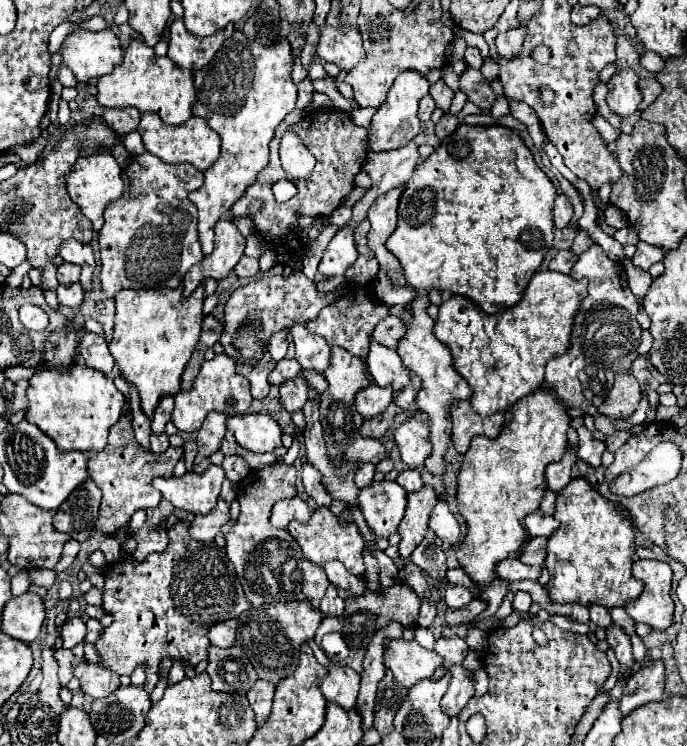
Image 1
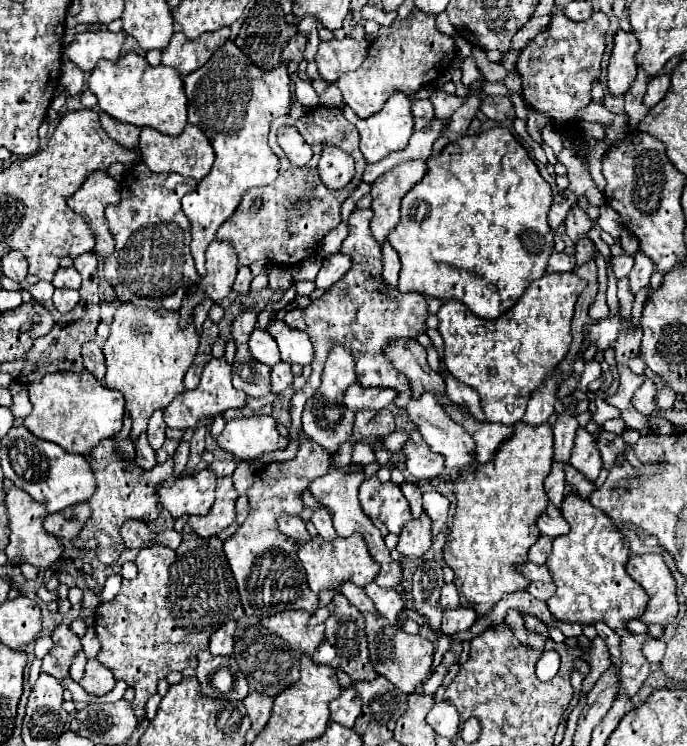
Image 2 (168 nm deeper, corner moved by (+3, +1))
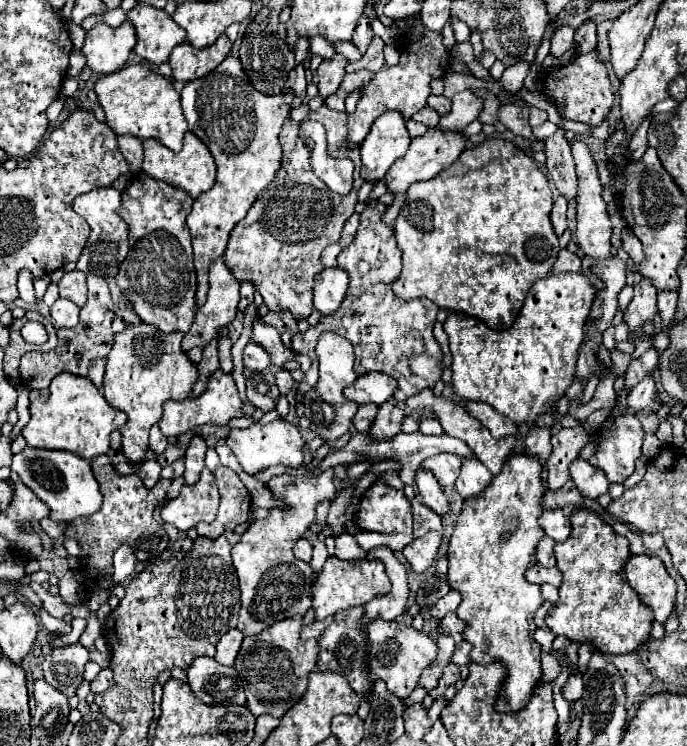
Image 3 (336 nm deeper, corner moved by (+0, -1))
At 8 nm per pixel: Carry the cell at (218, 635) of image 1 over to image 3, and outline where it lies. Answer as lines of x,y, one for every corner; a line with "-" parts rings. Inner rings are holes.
233,628
229,630
227,634
221,636
221,640
217,642
217,654
215,654
215,660
223,666
233,666
235,658
237,658
237,652
241,648
241,640
243,640
243,634

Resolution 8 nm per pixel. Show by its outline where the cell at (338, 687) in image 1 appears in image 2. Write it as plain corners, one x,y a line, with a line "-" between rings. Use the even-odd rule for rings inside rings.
354,686
342,688
340,696
330,702
330,718
342,726
352,728
356,718
360,716
360,708
362,708
362,702
356,688

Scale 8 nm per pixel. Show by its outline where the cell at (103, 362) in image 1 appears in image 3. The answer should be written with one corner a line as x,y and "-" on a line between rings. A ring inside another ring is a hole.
103,358
93,360
93,362
91,362
91,368
89,368
89,378
91,378
91,382
93,382
97,388
101,388
103,374
105,374
105,360
103,360

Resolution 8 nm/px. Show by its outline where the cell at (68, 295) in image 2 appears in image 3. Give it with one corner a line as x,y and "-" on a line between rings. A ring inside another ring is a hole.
59,298
51,306
51,318
55,320
57,328
73,328
79,324
79,308
75,304
71,304
69,300

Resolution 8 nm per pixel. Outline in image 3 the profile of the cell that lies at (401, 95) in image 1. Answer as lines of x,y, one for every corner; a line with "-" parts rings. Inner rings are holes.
385,112
373,122
371,132
361,144
361,176
365,182
385,178
391,164
409,148
409,132
399,112

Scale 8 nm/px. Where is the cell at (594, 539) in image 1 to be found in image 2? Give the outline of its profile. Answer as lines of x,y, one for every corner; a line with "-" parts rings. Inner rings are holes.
570,492
566,494
560,514
570,524
570,532
564,536
554,538
554,546
550,552
550,558
546,562
546,568
552,574
552,580
556,584
556,596
548,600
548,608
556,620
564,622
580,622
580,624
596,624
598,620
604,620
614,632
624,632
624,624
630,618
640,618
644,612
644,606
648,604
648,594
634,582
626,572
626,562
630,554
630,546
624,538
624,534
614,526
614,522
604,514
600,508
594,508
590,500
580,498
580,494

